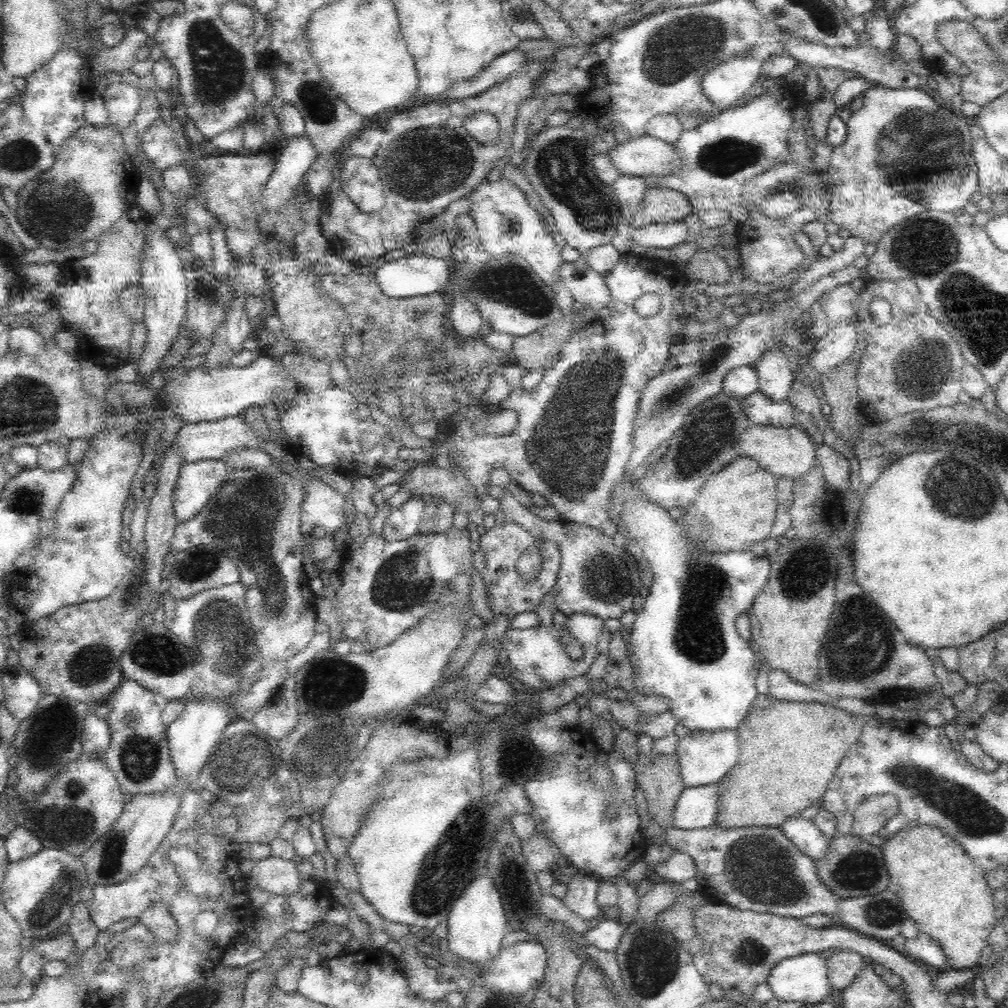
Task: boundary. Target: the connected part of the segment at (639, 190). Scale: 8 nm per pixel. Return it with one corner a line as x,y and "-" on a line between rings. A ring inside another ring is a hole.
621,174
613,184
613,189
620,203
623,218
630,218
641,209
644,191
648,188
643,177
624,176

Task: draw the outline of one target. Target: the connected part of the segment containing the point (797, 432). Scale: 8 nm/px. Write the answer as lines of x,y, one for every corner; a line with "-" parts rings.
750,424
735,444
737,456
753,458
760,468
776,478
799,479
816,462
817,444
796,424
789,427
762,426

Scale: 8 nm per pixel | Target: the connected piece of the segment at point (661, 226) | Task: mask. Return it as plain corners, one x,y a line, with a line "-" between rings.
684,222
652,223
633,228
631,239
636,246
670,249
684,242
688,234

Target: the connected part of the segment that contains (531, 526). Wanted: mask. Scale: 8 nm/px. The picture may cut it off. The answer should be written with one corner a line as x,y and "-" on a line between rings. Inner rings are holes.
508,491
504,492
499,503
506,514
504,520
510,519
528,529
535,536
535,540
543,545
548,540
558,545
561,565
555,585
559,587
554,596
556,610
564,612
567,617
582,613
596,616
602,621
620,619
624,612
633,610
634,598
639,595
638,589
642,585
638,575
642,567
636,555
623,547
616,547
614,539
602,533
599,528
572,523
562,518
545,520
530,512
528,505
518,503

